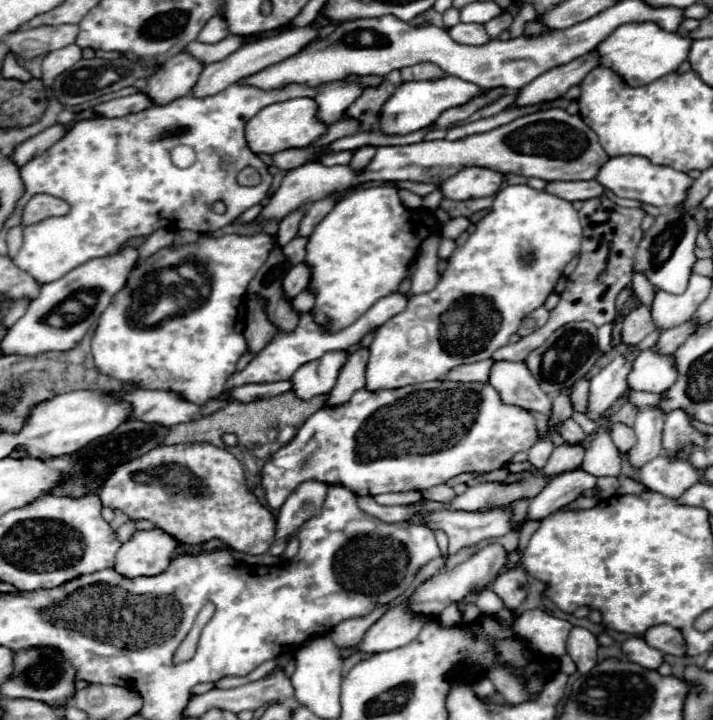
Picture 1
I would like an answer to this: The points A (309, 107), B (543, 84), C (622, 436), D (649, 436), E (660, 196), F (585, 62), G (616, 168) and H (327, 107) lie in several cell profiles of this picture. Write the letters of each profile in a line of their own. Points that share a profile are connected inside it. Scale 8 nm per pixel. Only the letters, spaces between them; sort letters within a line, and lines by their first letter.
A
B F
C
D
E G
H

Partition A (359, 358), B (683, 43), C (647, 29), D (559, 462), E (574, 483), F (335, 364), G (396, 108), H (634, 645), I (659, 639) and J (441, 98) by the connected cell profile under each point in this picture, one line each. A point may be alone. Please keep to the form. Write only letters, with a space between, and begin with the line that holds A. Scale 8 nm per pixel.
A
B C
D
E
F
G J
H
I

